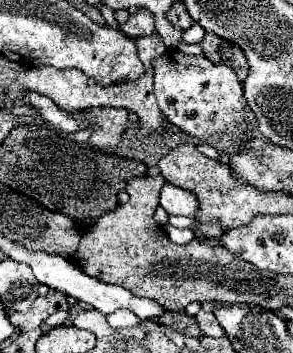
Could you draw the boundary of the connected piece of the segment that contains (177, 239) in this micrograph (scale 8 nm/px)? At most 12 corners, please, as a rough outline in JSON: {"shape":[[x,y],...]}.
{"shape":[[166,225],[170,241],[186,245],[196,237],[190,229]]}

